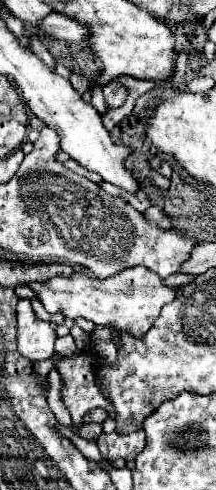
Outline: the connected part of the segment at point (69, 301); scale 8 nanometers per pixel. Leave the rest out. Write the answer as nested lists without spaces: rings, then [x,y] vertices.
[[[146,266],[128,268],[108,280],[88,278],[86,274],[74,274],[72,278],[52,278],[46,284],[30,284],[44,308],[54,314],[62,310],[68,318],[86,318],[98,326],[112,326],[116,332],[128,332],[134,338],[142,338],[152,326],[152,318],[158,318],[160,308],[174,300],[176,288],[162,284],[162,278]]]

